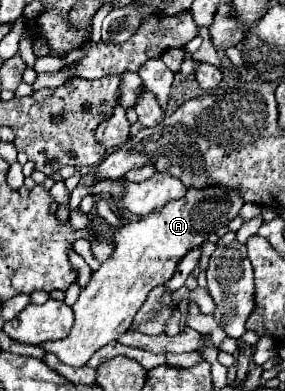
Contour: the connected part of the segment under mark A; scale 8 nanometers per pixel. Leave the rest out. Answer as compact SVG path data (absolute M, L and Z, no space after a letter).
M209 186L209 188L189 188L187 194L167 206L163 206L161 210L149 212L147 216L141 216L141 220L137 222L125 222L113 236L113 254L111 258L107 258L101 268L91 276L91 282L87 284L85 290L81 290L79 300L73 304L73 314L75 314L75 322L73 328L69 332L69 336L65 340L55 340L55 342L47 342L39 346L45 348L47 352L53 352L63 364L69 364L73 368L81 368L87 364L87 360L105 344L113 342L119 334L127 332L137 310L143 306L143 302L147 300L149 292L161 284L165 284L177 270L177 264L181 262L181 258L193 250L199 248L209 234L217 232L221 226L227 226L241 210L243 206L243 196L239 190L233 188L219 188L219 186Z

